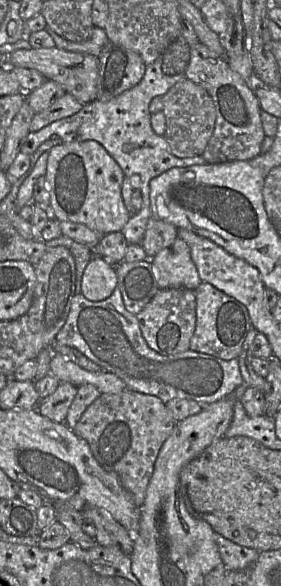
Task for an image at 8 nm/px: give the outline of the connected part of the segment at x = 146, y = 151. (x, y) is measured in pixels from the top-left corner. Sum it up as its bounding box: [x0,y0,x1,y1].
[21,59,205,244]

